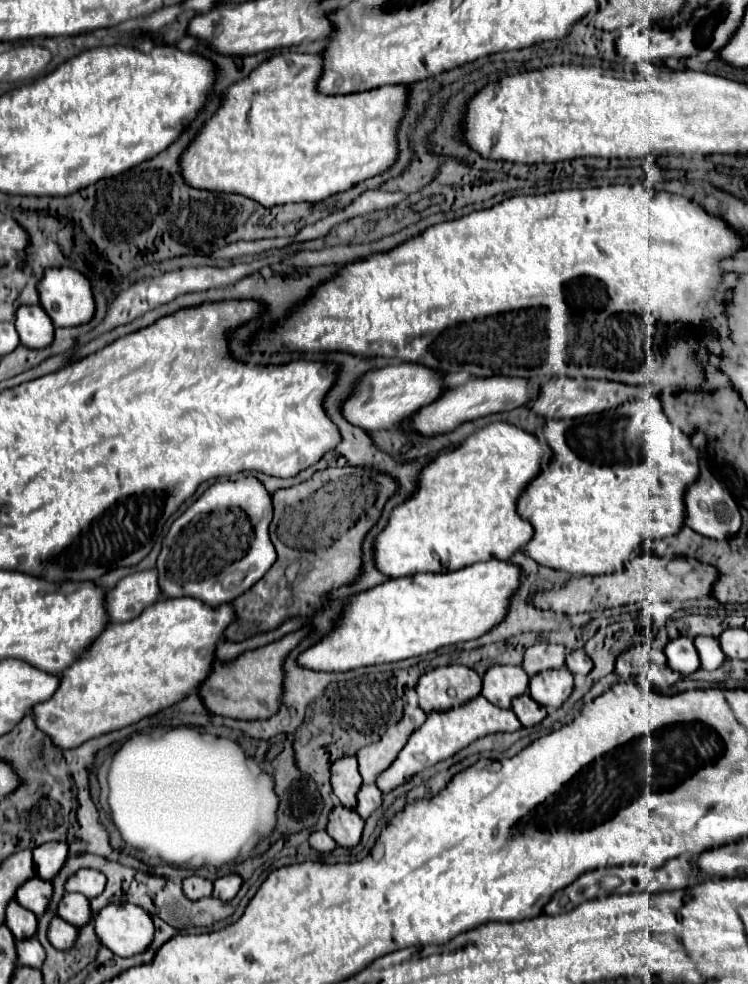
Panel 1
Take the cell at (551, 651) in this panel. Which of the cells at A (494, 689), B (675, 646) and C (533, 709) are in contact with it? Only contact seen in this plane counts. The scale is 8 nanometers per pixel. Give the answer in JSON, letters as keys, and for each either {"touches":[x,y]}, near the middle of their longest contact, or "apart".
{"A":{"touches":[524,670]},"B":"apart","C":"apart"}

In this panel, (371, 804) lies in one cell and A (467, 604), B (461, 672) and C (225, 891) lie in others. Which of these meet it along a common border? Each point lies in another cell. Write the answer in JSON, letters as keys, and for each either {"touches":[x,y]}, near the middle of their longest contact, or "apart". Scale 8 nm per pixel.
{"A":"apart","B":"apart","C":"apart"}

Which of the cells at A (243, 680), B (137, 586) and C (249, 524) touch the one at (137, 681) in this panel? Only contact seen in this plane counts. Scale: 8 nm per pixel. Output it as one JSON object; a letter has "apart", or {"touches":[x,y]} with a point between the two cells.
{"A":{"touches":[207,674]},"B":{"touches":[138,615]},"C":{"touches":[199,599]}}

